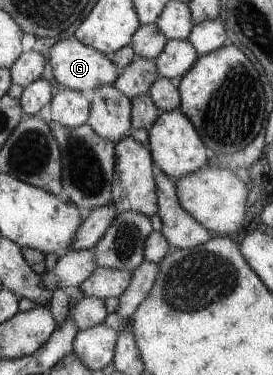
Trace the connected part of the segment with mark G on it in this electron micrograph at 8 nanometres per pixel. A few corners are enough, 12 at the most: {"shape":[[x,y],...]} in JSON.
{"shape":[[73,35],[51,47],[58,83],[80,92],[114,85],[110,55]]}

